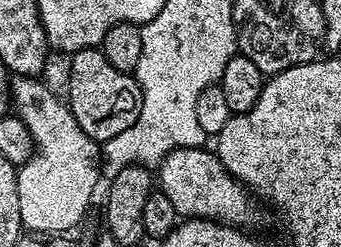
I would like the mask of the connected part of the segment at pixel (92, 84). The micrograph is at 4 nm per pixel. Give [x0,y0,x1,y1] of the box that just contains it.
[66,47,144,145]

